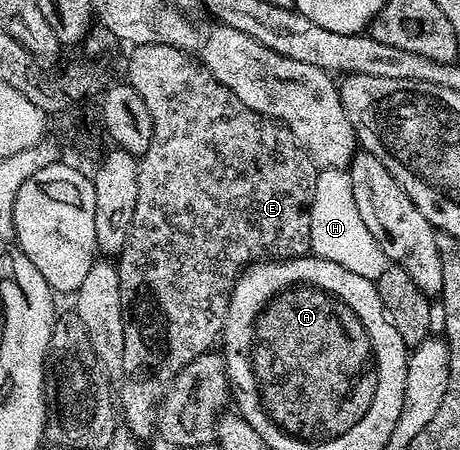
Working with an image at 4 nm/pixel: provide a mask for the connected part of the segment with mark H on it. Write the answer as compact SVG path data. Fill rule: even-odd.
M321 168L317 171L308 217L311 255L338 262L338 266L346 266L346 270L351 270L353 274L362 274L362 278L373 282L388 267L390 262L382 254L382 246L374 242L370 230L366 230L362 217L358 215L358 206L354 206L354 192L350 190L350 178L345 169Z

